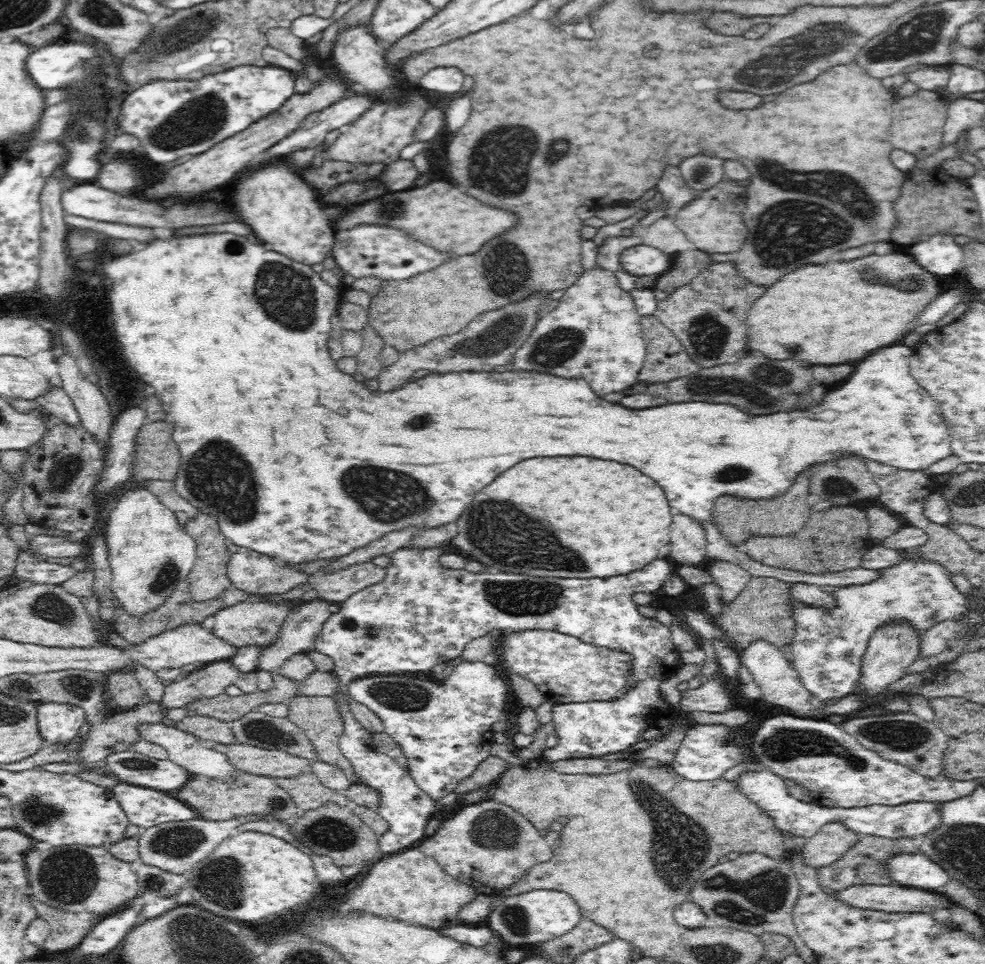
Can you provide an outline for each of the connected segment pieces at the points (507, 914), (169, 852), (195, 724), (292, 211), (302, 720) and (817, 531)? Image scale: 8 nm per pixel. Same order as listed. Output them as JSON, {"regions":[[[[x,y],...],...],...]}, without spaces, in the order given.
{"regions":[[[[538,889],[524,894],[506,897],[494,912],[486,918],[485,925],[492,928],[492,932],[502,934],[502,940],[522,946],[536,946],[545,943],[567,932],[570,932],[582,920],[578,904],[564,892]]],[[[248,814],[246,817],[235,817],[222,821],[208,821],[197,818],[184,822],[166,822],[152,826],[152,828],[148,828],[138,835],[140,860],[146,864],[163,868],[168,872],[188,875],[195,865],[203,861],[210,852],[222,843],[224,838],[235,834],[238,827],[246,822],[257,822],[264,818],[263,814]]],[[[186,716],[178,723],[188,733],[194,733],[202,740],[214,740],[218,744],[235,744],[229,723],[204,716]]],[[[262,162],[260,168],[238,174],[234,182],[234,200],[242,220],[252,226],[257,239],[292,260],[312,266],[330,255],[335,242],[334,231],[320,212],[321,194],[316,194],[316,190],[306,184],[298,172],[294,174],[286,162]]],[[[328,696],[295,697],[288,701],[290,706],[289,720],[296,724],[306,735],[306,739],[315,751],[315,761],[341,768],[345,775],[354,783],[361,784],[361,778],[354,772],[349,761],[339,750],[339,734],[342,731],[342,722],[335,706],[335,701]]],[[[832,508],[814,512],[809,515],[806,524],[796,534],[789,537],[762,537],[752,539],[743,551],[754,561],[758,561],[769,567],[784,568],[784,570],[796,570],[806,572],[808,575],[825,575],[828,572],[842,572],[848,569],[863,567],[865,551],[878,545],[879,540],[869,535],[871,524],[865,508]]]]}

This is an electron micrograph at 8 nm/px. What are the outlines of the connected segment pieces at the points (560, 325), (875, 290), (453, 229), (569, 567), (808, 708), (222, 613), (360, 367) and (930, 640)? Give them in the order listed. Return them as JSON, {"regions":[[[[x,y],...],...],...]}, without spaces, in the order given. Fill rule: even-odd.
{"regions":[[[[604,270],[582,272],[574,285],[557,295],[557,307],[543,314],[536,323],[532,336],[515,352],[514,366],[518,370],[536,370],[548,372],[562,378],[584,378],[592,390],[602,396],[610,392],[620,392],[632,386],[638,380],[638,374],[644,366],[646,346],[640,328],[640,314],[636,310],[630,295],[617,285],[615,275]]],[[[874,254],[858,262],[868,269],[856,272],[854,260],[827,261],[826,264],[802,266],[768,286],[766,294],[752,302],[746,316],[748,348],[762,352],[762,356],[770,360],[792,358],[826,366],[858,360],[870,350],[899,343],[918,324],[916,314],[924,310],[924,304],[936,300],[942,293],[940,290],[945,289],[938,278],[916,266],[908,254]],[[910,276],[920,278],[920,287],[890,282]]],[[[438,180],[422,188],[408,190],[408,192],[386,194],[364,206],[354,208],[350,214],[344,216],[344,228],[352,228],[352,224],[360,223],[392,224],[408,230],[416,239],[424,240],[424,244],[432,244],[440,250],[456,250],[458,254],[468,254],[468,252],[474,254],[486,242],[518,226],[520,216],[504,208],[488,206],[464,194],[456,186]]],[[[586,456],[534,458],[534,460],[524,460],[524,462],[508,468],[506,472],[496,476],[496,480],[492,484],[488,484],[482,492],[478,492],[476,498],[464,508],[464,512],[456,519],[457,535],[452,540],[460,550],[464,550],[483,565],[495,566],[505,573],[527,574],[528,576],[537,577],[592,578],[596,576],[596,578],[608,578],[608,576],[628,574],[628,572],[632,572],[636,568],[642,568],[642,566],[650,564],[652,560],[656,560],[658,550],[668,544],[668,526],[670,526],[670,522],[672,522],[670,508],[668,508],[666,496],[660,490],[660,486],[652,478],[644,476],[642,472],[638,472],[636,468],[632,468],[628,464],[616,464],[616,462],[610,462],[610,460],[592,460],[592,458],[586,458]]],[[[756,641],[740,653],[741,664],[752,673],[753,682],[760,686],[760,700],[764,700],[768,706],[780,708],[780,710],[794,714],[794,716],[800,716],[800,718],[820,720],[824,716],[830,716],[830,712],[826,710],[830,703],[828,701],[820,703],[816,699],[814,700],[814,696],[802,685],[798,671],[791,662],[783,657],[783,651],[768,642]],[[821,705],[824,710],[816,710]]],[[[253,599],[248,601],[236,602],[232,606],[221,608],[215,615],[215,625],[213,631],[228,642],[237,647],[258,647],[264,649],[270,646],[280,634],[281,624],[288,616],[290,608],[288,601],[280,600],[278,602],[259,601]]],[[[369,324],[358,333],[362,336],[363,344],[360,353],[355,356],[357,372],[366,380],[376,379],[383,368],[379,361],[383,341],[372,332]]],[[[946,621],[933,624],[921,636],[918,659],[940,654],[947,649],[946,640],[959,638],[963,631],[964,623]]]]}

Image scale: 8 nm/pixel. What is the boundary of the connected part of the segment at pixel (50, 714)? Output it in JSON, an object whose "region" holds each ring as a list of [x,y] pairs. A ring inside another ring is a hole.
{"region":[[[47,701],[37,704],[37,720],[47,743],[66,743],[91,722],[79,705]]]}

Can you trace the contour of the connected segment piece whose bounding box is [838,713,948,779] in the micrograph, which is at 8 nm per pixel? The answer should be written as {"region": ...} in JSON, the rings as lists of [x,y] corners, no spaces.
{"region":[[[890,713],[887,716],[868,716],[838,722],[839,728],[852,735],[863,748],[874,752],[887,762],[904,765],[928,778],[937,778],[947,748],[948,735],[933,723],[925,722],[910,713]]]}

